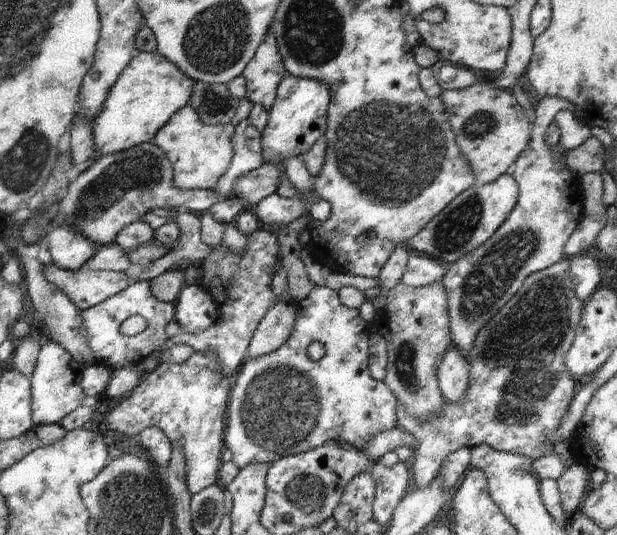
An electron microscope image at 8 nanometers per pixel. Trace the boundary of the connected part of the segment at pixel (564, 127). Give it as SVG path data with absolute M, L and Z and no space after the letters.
M561 110L555 115L555 124L559 128L559 143L565 151L581 146L590 137L588 121L579 118L569 110Z

